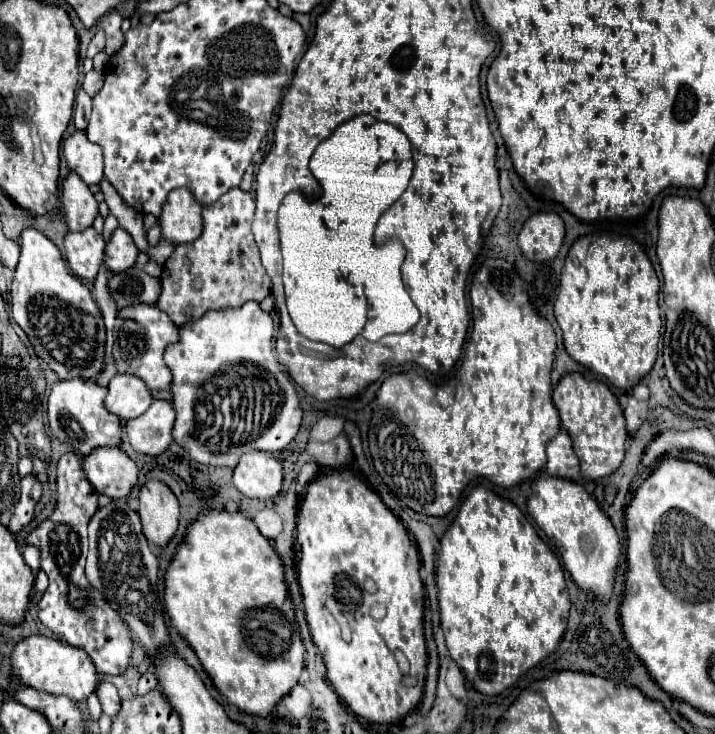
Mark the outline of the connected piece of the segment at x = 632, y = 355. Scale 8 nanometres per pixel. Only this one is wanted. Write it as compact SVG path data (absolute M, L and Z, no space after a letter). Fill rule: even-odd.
M608 234L578 238L566 256L560 276L560 292L554 306L554 314L564 336L564 348L570 358L588 370L608 378L608 382L618 390L630 392L656 362L662 326L658 290L660 282L648 256L632 238Z

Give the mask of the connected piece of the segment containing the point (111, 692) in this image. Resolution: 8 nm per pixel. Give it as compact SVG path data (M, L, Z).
M100 680L100 684L96 686L96 694L100 698L100 704L102 704L102 710L112 716L116 714L116 710L120 708L120 698L118 698L118 692L114 688L114 684L106 682L106 680Z

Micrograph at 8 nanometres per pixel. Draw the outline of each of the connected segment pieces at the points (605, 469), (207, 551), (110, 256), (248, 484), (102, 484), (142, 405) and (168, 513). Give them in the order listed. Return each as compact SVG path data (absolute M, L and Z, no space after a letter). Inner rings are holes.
M566 374L552 390L552 402L560 414L562 428L572 438L572 446L580 458L580 470L584 478L598 480L618 470L626 454L628 432L624 414L610 388L604 382L588 380L582 374Z
M210 510L208 514L200 516L186 532L184 542L178 546L176 558L170 562L166 576L164 576L164 602L166 612L174 624L174 628L182 634L182 638L192 646L198 654L206 674L212 678L212 684L218 692L228 700L228 704L236 706L238 710L254 716L266 718L274 706L280 702L282 696L290 694L296 686L300 672L304 668L304 644L298 636L298 624L294 620L292 598L288 594L288 586L284 582L284 566L280 556L270 546L268 538L260 534L250 518L242 512L216 512ZM252 608L274 608L286 616L254 616L252 626L254 632L242 630L242 618Z
M116 228L116 232L112 234L112 240L110 244L106 246L106 258L104 258L104 264L120 274L120 272L126 272L130 270L134 264L136 264L136 258L138 258L138 248L132 240L132 236L122 230L122 228Z
M246 452L234 470L234 486L248 498L276 498L282 490L282 480L282 464L264 452Z
M122 448L94 450L84 458L82 468L94 490L108 498L128 498L138 484L138 466Z
M116 374L110 380L106 408L122 420L132 420L144 414L152 404L152 392L134 374Z
M148 480L140 488L140 520L148 544L166 548L178 530L178 500L166 484Z

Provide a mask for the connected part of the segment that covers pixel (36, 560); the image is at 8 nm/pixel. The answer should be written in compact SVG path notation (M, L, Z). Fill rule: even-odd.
M26 546L24 548L24 560L34 572L40 570L40 550L36 546Z

